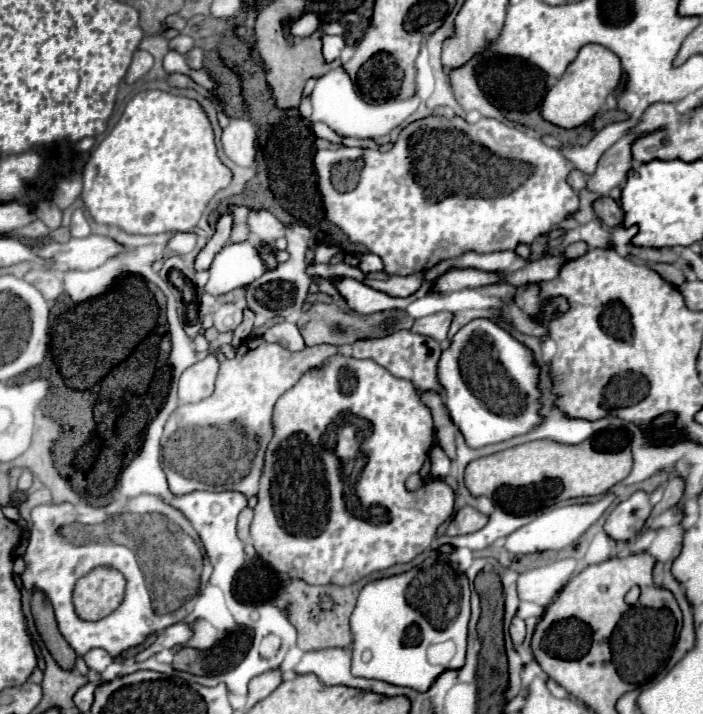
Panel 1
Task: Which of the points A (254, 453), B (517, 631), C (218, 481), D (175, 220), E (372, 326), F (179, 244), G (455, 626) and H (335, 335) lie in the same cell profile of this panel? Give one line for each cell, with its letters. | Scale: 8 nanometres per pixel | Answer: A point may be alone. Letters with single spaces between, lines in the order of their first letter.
A C
B
D
E H
F
G

